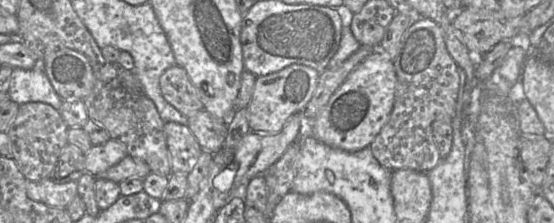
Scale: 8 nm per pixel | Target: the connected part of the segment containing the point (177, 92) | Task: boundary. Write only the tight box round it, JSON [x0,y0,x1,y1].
[160,65,204,118]

